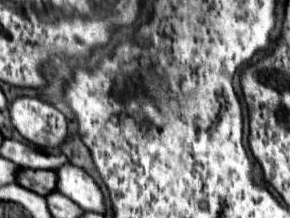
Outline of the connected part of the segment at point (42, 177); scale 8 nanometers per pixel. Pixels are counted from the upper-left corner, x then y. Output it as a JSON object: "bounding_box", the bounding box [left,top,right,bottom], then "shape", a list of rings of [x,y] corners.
{"bounding_box":[18,169,56,195],"shape":[[[22,169],[18,175],[18,183],[34,193],[40,195],[50,195],[52,191],[56,191],[56,173],[54,171],[34,171],[34,169]]]}

